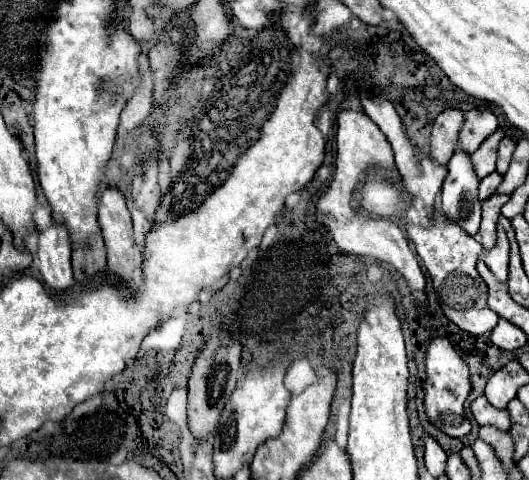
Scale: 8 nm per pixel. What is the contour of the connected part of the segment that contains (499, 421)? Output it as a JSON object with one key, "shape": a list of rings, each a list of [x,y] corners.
{"shape":[[[478,397],[472,403],[472,413],[478,421],[478,425],[492,425],[500,431],[508,431],[510,429],[510,419],[508,419],[508,411],[500,411],[496,407],[492,407],[484,397]]]}

